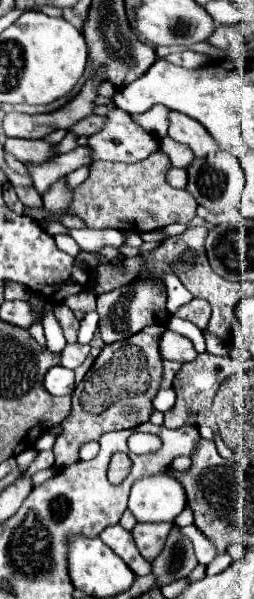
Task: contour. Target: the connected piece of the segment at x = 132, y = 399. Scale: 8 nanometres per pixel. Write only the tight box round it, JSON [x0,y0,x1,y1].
[54,326,164,468]

